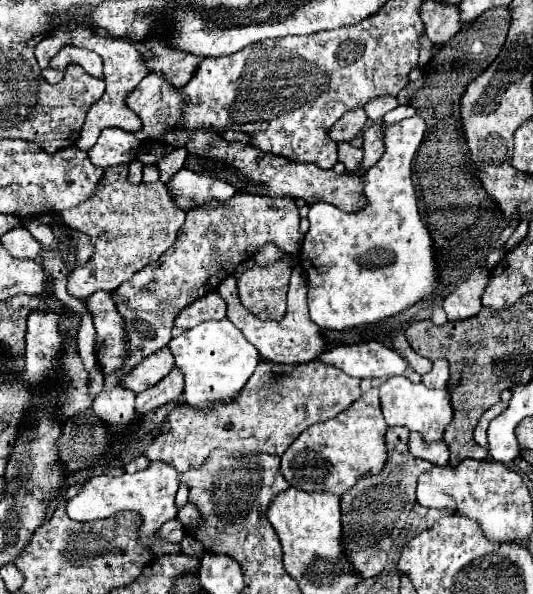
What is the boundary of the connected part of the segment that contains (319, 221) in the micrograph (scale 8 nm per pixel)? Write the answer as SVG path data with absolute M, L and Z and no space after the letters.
M417 115L395 125L383 123L385 153L365 173L367 207L361 213L339 213L331 203L309 205L309 231L301 245L301 267L309 281L309 315L323 329L351 329L395 315L437 287L431 235L417 215L411 163L425 121Z

